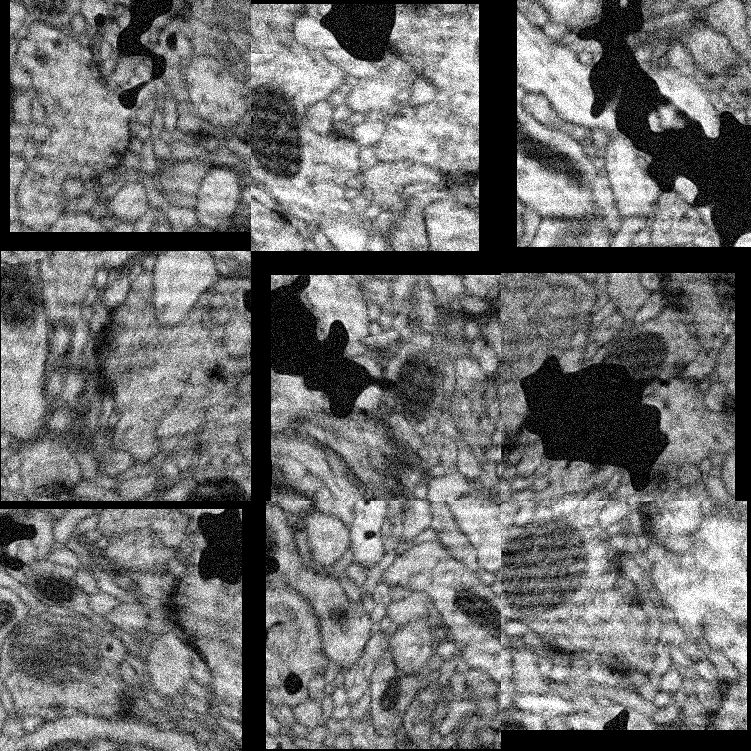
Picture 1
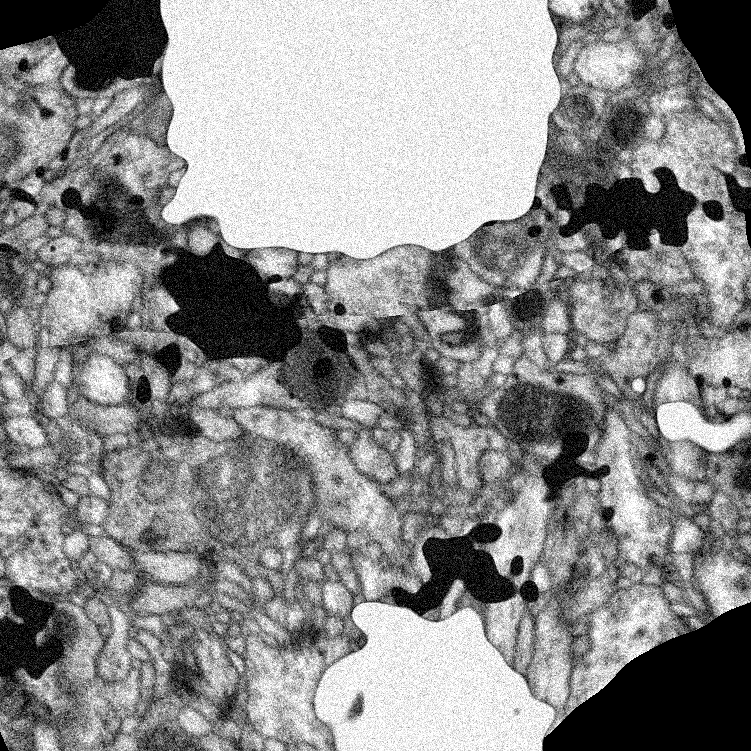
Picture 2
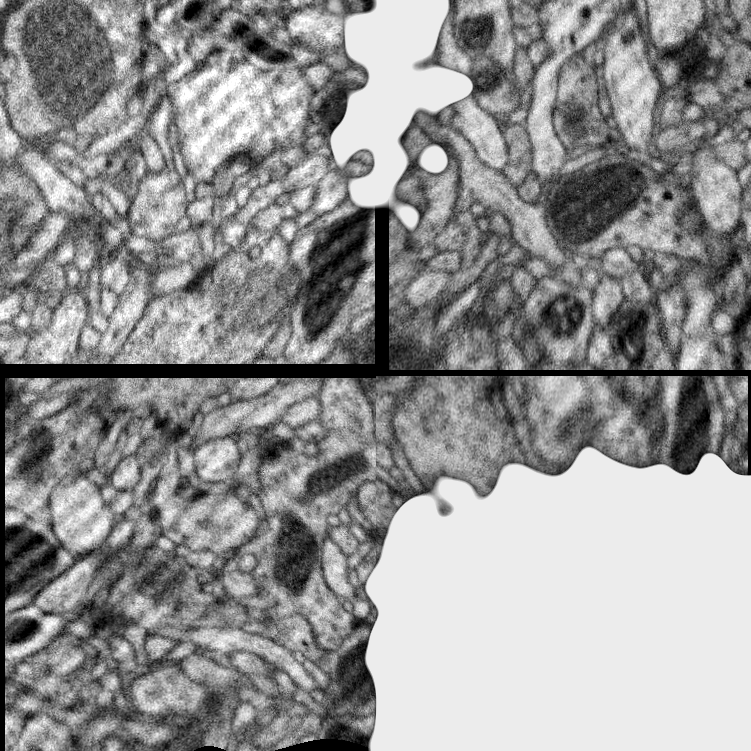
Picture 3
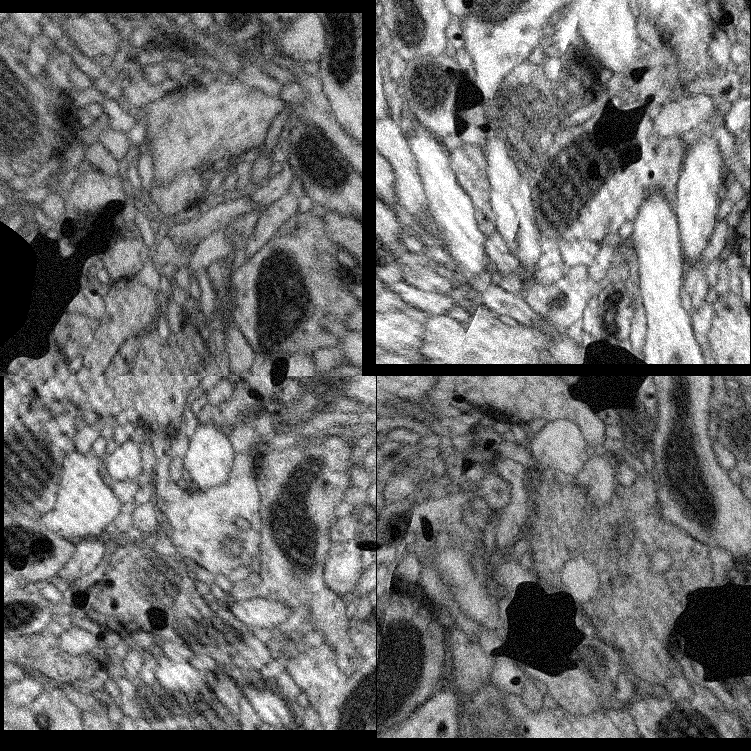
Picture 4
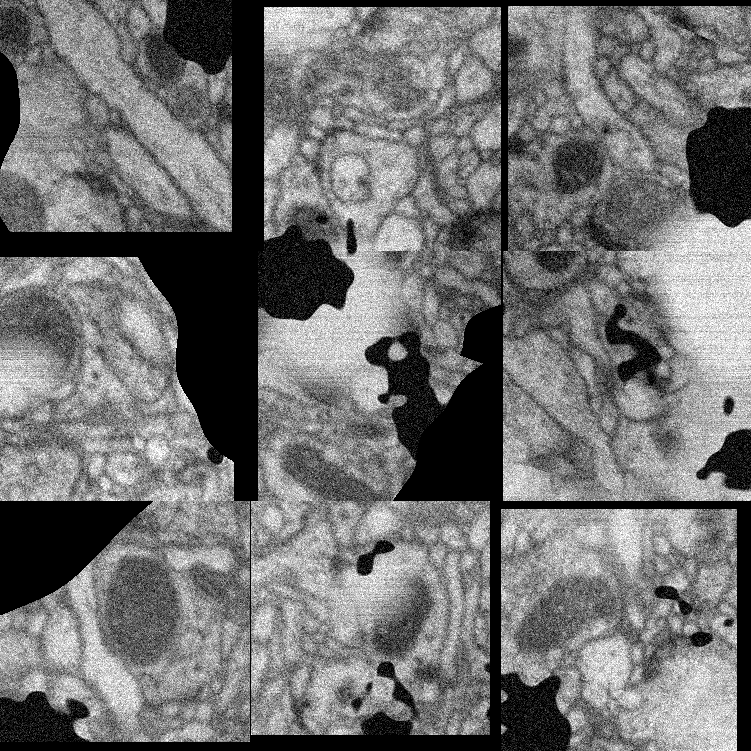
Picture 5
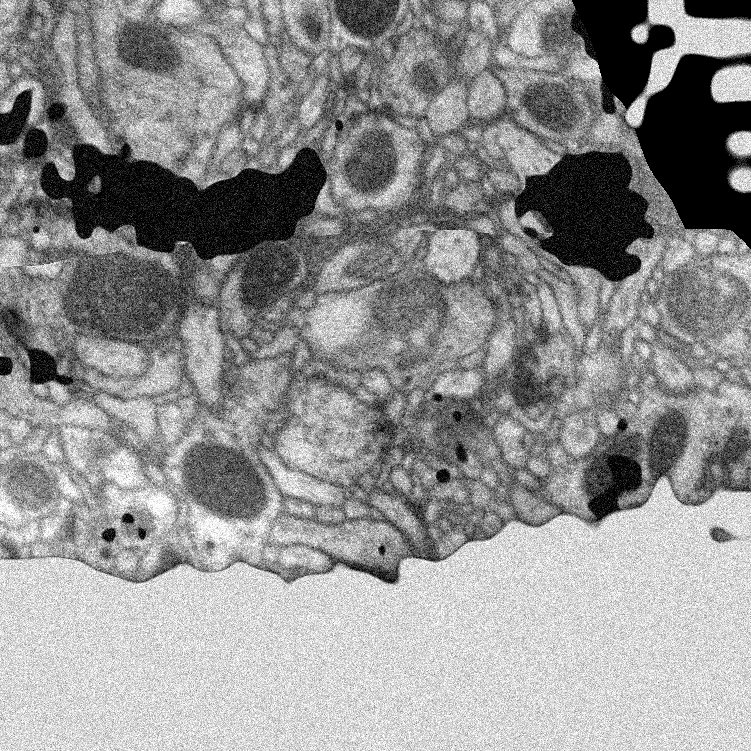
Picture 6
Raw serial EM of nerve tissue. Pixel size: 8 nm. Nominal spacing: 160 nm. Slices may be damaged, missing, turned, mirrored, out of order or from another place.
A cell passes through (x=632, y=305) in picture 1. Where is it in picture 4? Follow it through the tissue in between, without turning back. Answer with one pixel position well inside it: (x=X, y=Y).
(x=354, y=236)

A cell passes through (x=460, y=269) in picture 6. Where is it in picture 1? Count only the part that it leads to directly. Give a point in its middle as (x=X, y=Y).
(x=218, y=199)

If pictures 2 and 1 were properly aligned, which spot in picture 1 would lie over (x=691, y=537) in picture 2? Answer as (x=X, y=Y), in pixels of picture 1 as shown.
(x=656, y=44)

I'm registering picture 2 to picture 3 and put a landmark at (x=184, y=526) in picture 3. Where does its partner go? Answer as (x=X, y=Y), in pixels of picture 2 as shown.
(x=60, y=325)

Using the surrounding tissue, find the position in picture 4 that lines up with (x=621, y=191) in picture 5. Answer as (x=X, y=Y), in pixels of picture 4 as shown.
(x=553, y=120)

